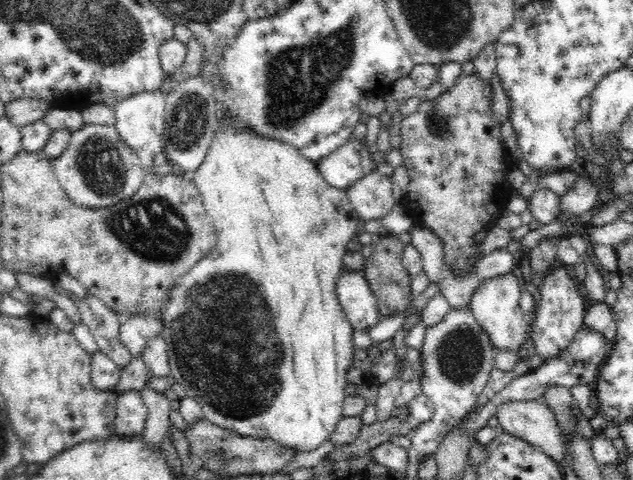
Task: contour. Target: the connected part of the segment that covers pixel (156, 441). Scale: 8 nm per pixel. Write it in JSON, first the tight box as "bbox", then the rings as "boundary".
{"bbox":[140,388,172,448],"boundary":[[[147,388],[141,389],[140,393],[148,406],[148,417],[140,434],[151,448],[160,448],[172,424],[169,420],[170,400],[165,394]]]}

